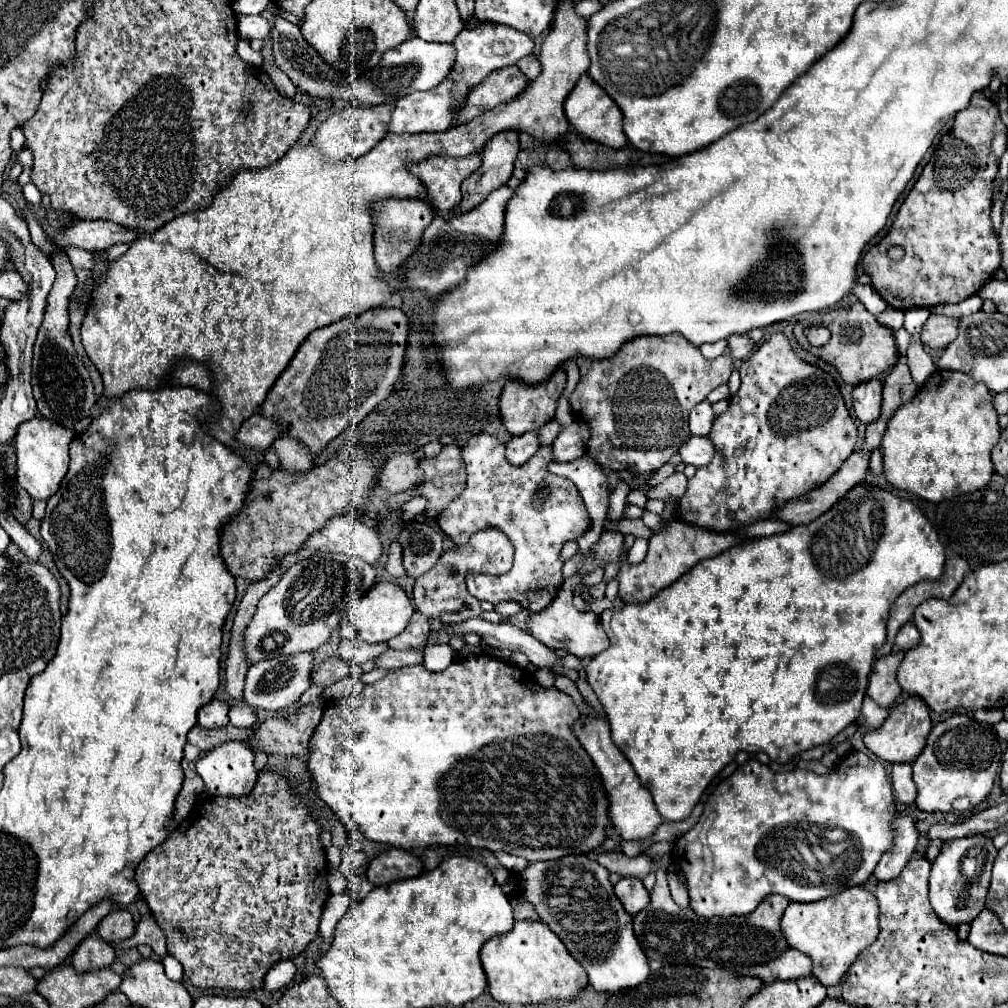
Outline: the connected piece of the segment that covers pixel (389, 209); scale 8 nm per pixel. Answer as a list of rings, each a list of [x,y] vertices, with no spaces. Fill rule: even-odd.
[[[380,199],[372,203],[372,223],[374,223],[374,259],[376,265],[388,273],[394,273],[410,253],[420,245],[422,231],[434,219],[434,209],[424,199]]]

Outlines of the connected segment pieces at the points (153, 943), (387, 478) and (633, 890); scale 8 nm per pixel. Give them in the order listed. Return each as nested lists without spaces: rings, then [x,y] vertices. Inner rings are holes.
[[[142,917],[140,923],[138,923],[138,929],[134,933],[134,937],[126,939],[126,941],[120,941],[116,943],[118,947],[124,947],[124,949],[130,949],[130,947],[136,947],[140,943],[146,943],[152,947],[152,951],[164,959],[168,953],[166,953],[166,937],[162,933],[162,929],[158,927],[158,923],[152,919],[152,917]]]
[[[400,453],[390,457],[380,473],[380,487],[384,487],[388,493],[408,491],[416,483],[422,481],[422,469],[418,465],[416,453]]]
[[[624,877],[622,881],[618,881],[614,885],[614,893],[620,899],[620,903],[624,905],[626,913],[636,915],[640,909],[646,909],[650,895],[644,889],[642,881],[638,877]]]

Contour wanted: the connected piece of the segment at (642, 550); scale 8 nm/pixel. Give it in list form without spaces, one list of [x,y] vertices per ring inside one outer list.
[[[636,539],[632,549],[628,551],[628,563],[636,565],[646,557],[646,549],[648,549],[648,541],[646,539]]]

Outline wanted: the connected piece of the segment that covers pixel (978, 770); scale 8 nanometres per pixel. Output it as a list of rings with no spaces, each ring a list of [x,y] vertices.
[[[954,713],[936,723],[928,735],[924,751],[912,763],[912,779],[918,787],[916,807],[928,813],[974,811],[992,791],[1000,755],[1000,741],[990,723],[978,723],[966,713]]]

